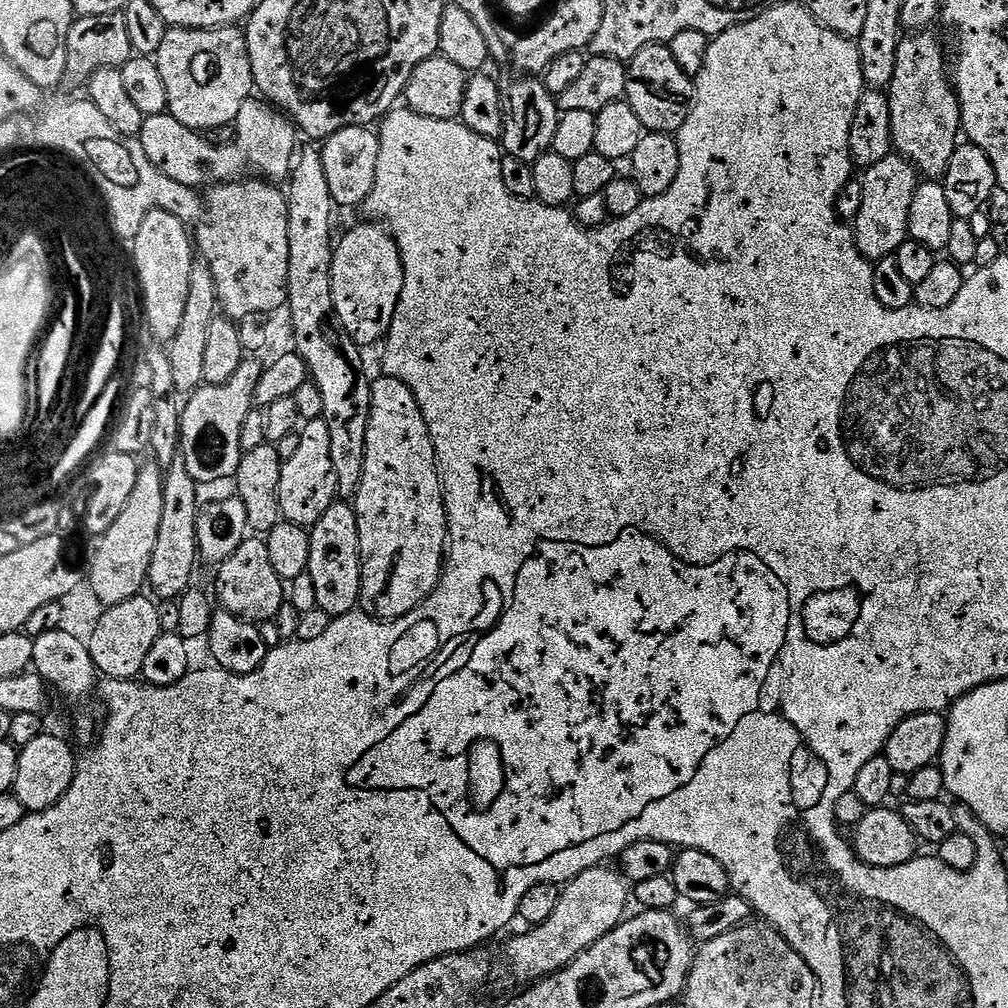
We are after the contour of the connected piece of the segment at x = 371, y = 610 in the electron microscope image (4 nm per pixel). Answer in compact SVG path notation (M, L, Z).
M377 376L372 380L364 469L360 488L354 497L360 539L359 607L376 620L397 620L430 598L438 586L446 563L448 511L444 505L444 487L440 485L440 465L436 463L434 442L426 418L422 418L416 395L398 378Z

